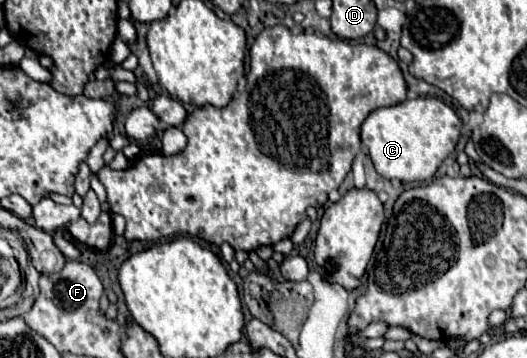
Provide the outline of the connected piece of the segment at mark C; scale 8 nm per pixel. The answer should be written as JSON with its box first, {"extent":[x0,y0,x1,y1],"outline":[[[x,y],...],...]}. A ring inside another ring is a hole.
{"extent":[361,97,461,183],"outline":[[[417,97],[371,111],[361,125],[361,141],[377,173],[385,179],[399,179],[401,183],[429,181],[443,159],[453,153],[461,127],[457,113],[441,99]]]}

